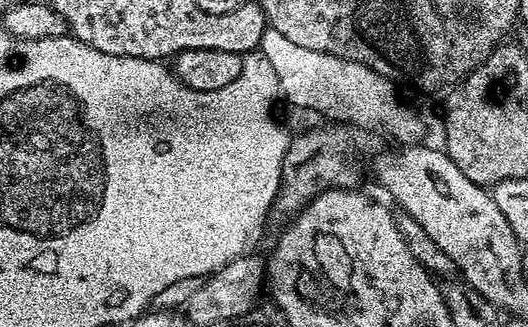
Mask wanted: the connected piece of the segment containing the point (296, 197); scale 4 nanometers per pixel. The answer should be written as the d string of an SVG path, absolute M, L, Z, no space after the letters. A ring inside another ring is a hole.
M323 123L320 129L295 133L283 164L283 181L275 197L274 212L286 219L294 218L317 195L330 189L355 189L359 165L355 162L355 141L339 123Z

